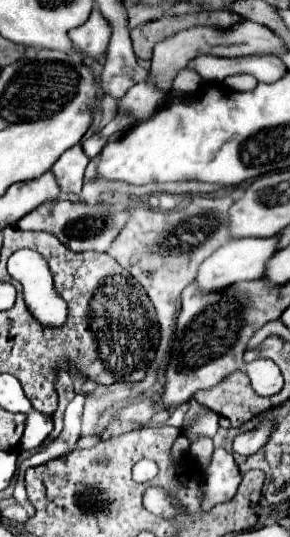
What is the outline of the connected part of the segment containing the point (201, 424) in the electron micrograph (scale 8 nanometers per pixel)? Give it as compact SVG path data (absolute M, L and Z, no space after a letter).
M210 412L206 418L200 418L196 424L196 432L212 438L218 432L218 416L214 412Z

